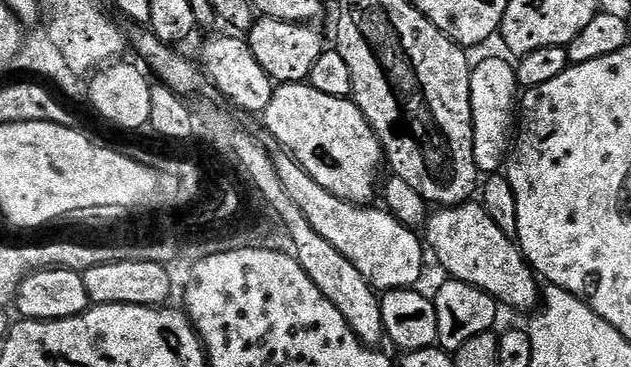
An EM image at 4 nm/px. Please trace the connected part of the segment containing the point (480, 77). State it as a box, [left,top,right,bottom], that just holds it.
[470,57,518,174]

